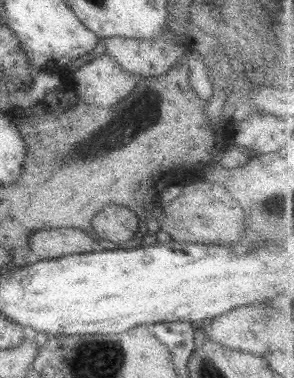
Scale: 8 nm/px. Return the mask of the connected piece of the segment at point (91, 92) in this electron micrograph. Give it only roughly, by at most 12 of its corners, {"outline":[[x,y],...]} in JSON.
{"outline":[[105,53],[74,70],[80,103],[111,108],[137,80]]}

